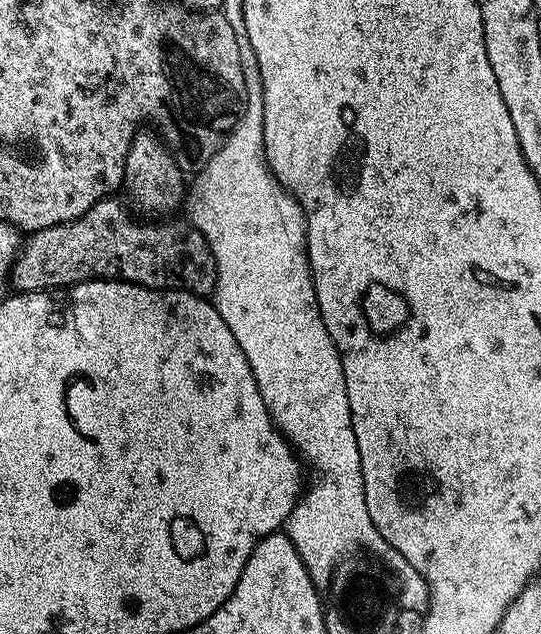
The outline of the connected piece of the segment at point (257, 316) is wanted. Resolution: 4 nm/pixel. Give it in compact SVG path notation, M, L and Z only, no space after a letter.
M247 42L241 46L241 61L245 75L245 110L218 143L217 151L200 165L201 173L191 180L187 192L188 223L203 234L217 267L217 281L211 293L211 302L217 307L219 318L223 318L227 330L235 334L235 342L239 342L239 350L243 350L247 366L251 366L251 374L259 386L259 394L263 394L263 402L273 423L292 444L298 457L308 467L309 464L313 467L313 485L310 488L308 485L302 491L292 514L283 525L283 531L295 546L303 566L309 569L311 582L318 589L326 589L339 558L348 557L352 548L366 548L374 552L369 554L388 569L392 579L401 583L395 588L400 607L411 608L417 602L413 600L420 596L422 599L428 588L423 574L419 574L415 566L403 558L403 554L399 554L381 537L379 530L375 530L375 522L371 522L371 514L367 514L359 442L355 442L355 432L351 426L351 406L347 402L343 366L335 342L331 342L331 334L327 334L327 326L323 326L319 302L313 289L305 212L297 199L275 179L273 171L265 162L261 79L255 54Z

